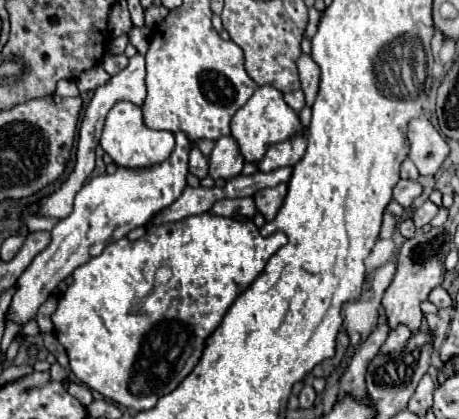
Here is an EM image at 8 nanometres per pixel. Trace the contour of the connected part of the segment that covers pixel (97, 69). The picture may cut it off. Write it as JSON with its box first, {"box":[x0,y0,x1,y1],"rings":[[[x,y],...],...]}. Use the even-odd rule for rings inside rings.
{"box":[76,64,110,93],"rings":[[[98,64],[92,70],[86,70],[76,79],[76,85],[80,93],[96,89],[106,83],[110,76],[104,72],[104,68]]]}

